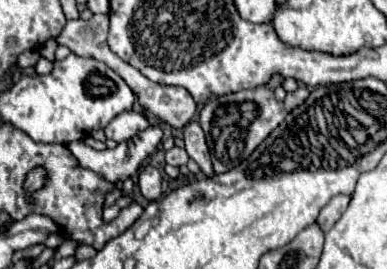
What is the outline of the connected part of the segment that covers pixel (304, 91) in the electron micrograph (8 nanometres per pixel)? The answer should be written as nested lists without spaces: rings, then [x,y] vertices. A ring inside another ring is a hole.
[[[300,84],[298,86],[298,90],[296,92],[290,92],[290,94],[286,94],[286,98],[284,98],[284,106],[286,106],[286,110],[290,112],[292,108],[296,108],[296,106],[300,106],[306,98],[308,98],[308,88],[304,86],[304,84]]]

